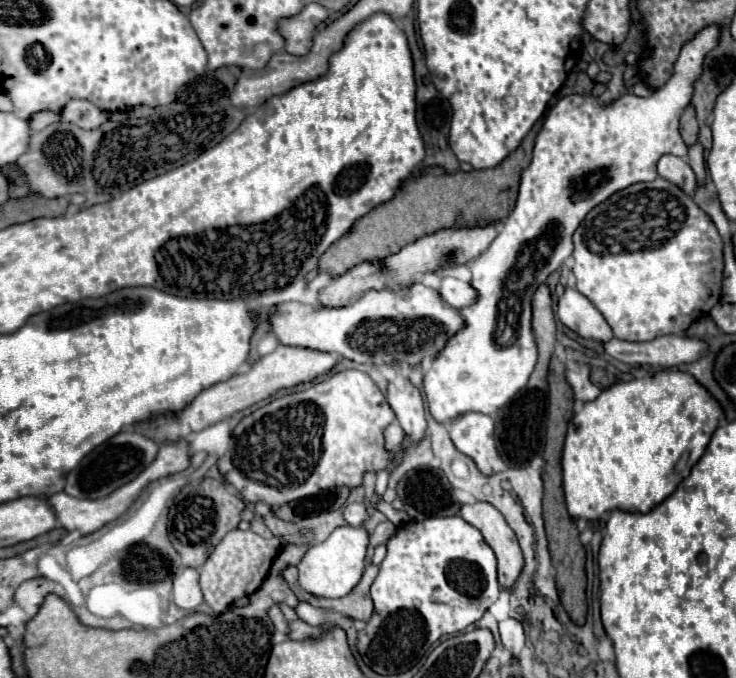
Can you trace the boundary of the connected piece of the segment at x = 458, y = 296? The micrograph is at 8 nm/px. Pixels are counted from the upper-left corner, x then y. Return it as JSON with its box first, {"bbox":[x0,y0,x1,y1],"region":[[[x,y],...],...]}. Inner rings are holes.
{"bbox":[439,277,475,309],"region":[[[443,277],[439,291],[441,291],[441,299],[445,299],[445,303],[455,309],[467,307],[475,301],[475,289],[467,281],[461,281],[461,279]]]}

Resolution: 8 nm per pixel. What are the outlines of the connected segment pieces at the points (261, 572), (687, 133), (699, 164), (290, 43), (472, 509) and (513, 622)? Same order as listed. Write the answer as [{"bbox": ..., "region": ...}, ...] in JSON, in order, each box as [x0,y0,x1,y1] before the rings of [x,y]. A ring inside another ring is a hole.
[{"bbox":[199,529,281,611],"region":[[[241,529],[229,531],[223,541],[215,547],[215,551],[207,557],[205,565],[199,567],[201,573],[201,587],[205,593],[205,601],[217,611],[225,611],[235,599],[241,599],[245,595],[251,595],[259,589],[259,585],[265,581],[269,573],[269,565],[275,559],[277,551],[281,549],[281,539],[271,537],[263,539],[261,535]]]},{"bbox":[681,105,699,145],"region":[[[689,105],[681,115],[681,137],[687,145],[693,145],[697,141],[697,133],[699,133],[699,121],[693,111],[693,105]]]},{"bbox":[689,141,705,183],"region":[[[697,141],[693,147],[689,147],[689,165],[693,167],[697,175],[697,183],[705,183],[705,159],[703,159],[703,145]]]},{"bbox":[279,3,327,55],"region":[[[309,3],[299,15],[283,19],[279,31],[285,37],[285,51],[291,55],[305,55],[313,45],[313,31],[327,19],[327,9],[319,3]]]},{"bbox":[459,503,525,591],"region":[[[489,503],[463,505],[459,509],[459,515],[481,531],[485,543],[493,549],[499,561],[499,585],[501,589],[511,591],[525,567],[525,559],[513,529],[507,525],[503,515]]]},{"bbox":[499,619,525,659],"region":[[[505,619],[499,623],[499,633],[501,633],[501,643],[511,653],[511,657],[519,659],[519,653],[525,645],[523,625],[517,619]]]}]

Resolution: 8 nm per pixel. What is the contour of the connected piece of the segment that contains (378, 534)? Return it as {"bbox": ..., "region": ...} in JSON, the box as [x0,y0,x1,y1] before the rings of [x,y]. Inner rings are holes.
{"bbox":[367,521,397,563],"region":[[[385,521],[385,523],[379,523],[379,525],[377,525],[377,529],[371,533],[371,539],[369,539],[371,543],[369,543],[369,547],[367,547],[367,563],[371,563],[371,557],[373,557],[375,547],[381,545],[381,543],[387,543],[389,537],[393,537],[395,531],[397,531],[397,529],[395,529],[395,525],[393,525],[391,521]]]}

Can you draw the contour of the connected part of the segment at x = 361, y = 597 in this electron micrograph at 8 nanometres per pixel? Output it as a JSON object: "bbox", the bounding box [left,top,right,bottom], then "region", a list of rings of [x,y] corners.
{"bbox":[285,565,379,621],"region":[[[369,565],[361,577],[361,581],[357,583],[357,587],[341,597],[341,599],[323,599],[323,597],[315,597],[315,595],[309,595],[307,591],[303,591],[299,585],[297,585],[297,571],[295,567],[287,567],[285,569],[285,579],[289,583],[289,587],[293,589],[293,593],[297,595],[299,601],[305,601],[305,603],[313,603],[313,607],[325,607],[325,609],[333,609],[345,617],[351,617],[351,619],[361,619],[361,621],[369,621],[371,615],[373,615],[373,601],[369,599],[369,587],[373,583],[373,579],[377,577],[377,571],[379,567],[377,565]]]}

